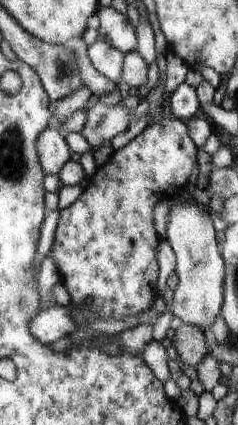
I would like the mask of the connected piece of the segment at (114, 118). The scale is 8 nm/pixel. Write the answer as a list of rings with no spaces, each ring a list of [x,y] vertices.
[[[122,100],[115,106],[93,101],[86,109],[87,120],[83,124],[81,136],[93,151],[110,144],[115,136],[127,130],[133,115],[131,109],[124,107]]]

